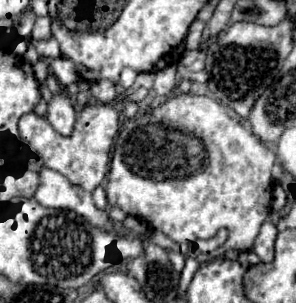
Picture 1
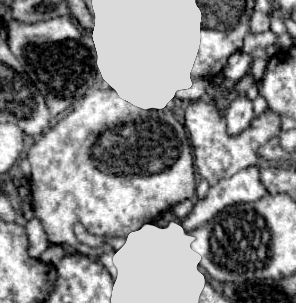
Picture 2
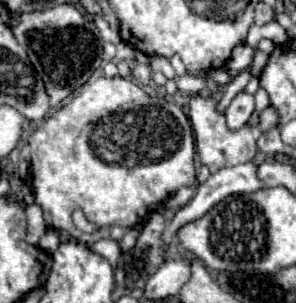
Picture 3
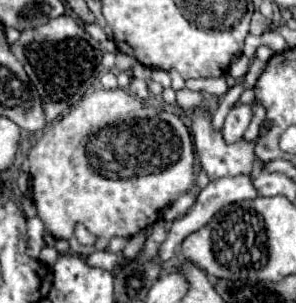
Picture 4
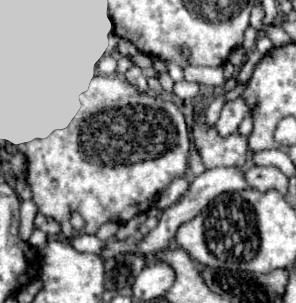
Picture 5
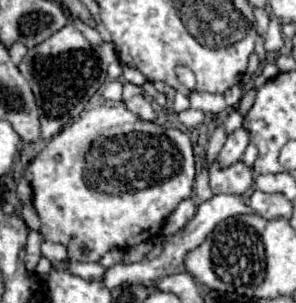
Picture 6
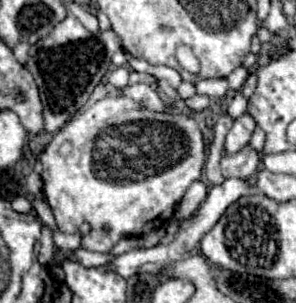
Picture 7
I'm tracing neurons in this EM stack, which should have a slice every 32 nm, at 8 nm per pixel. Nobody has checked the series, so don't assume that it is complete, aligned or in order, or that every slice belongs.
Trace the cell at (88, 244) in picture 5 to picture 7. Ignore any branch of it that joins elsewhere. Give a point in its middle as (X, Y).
(91, 259)

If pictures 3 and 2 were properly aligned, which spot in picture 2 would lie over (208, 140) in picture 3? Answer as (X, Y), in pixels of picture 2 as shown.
(207, 150)

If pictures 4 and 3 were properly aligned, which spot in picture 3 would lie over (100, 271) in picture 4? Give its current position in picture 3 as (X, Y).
(98, 259)

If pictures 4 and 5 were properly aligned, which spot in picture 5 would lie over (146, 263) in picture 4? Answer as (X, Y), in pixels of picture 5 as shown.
(137, 250)

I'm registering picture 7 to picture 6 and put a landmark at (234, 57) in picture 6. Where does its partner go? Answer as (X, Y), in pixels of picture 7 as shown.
(236, 39)

